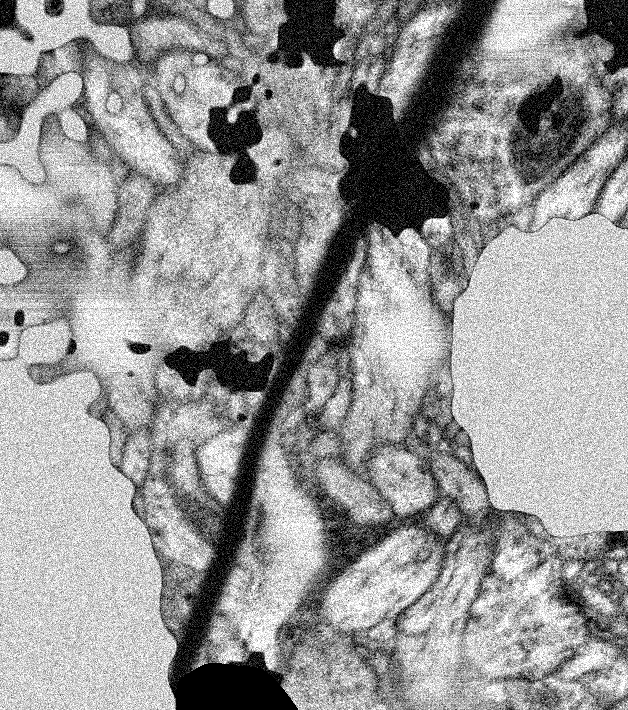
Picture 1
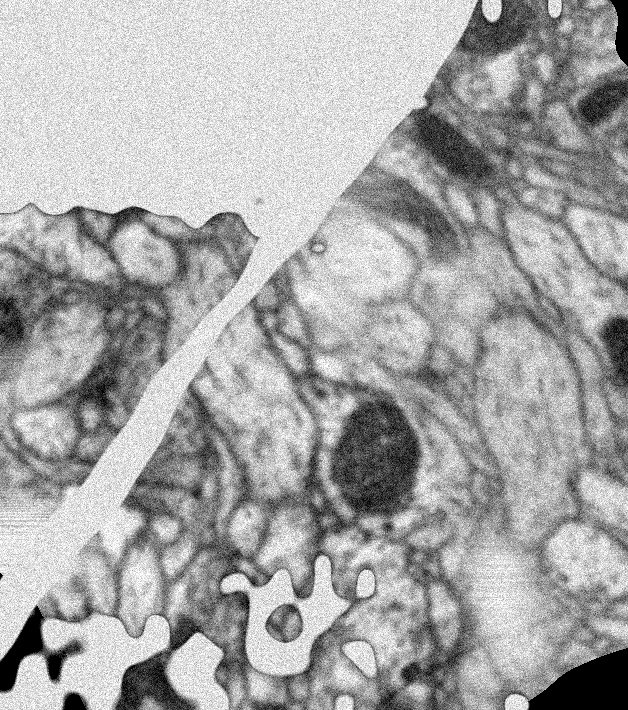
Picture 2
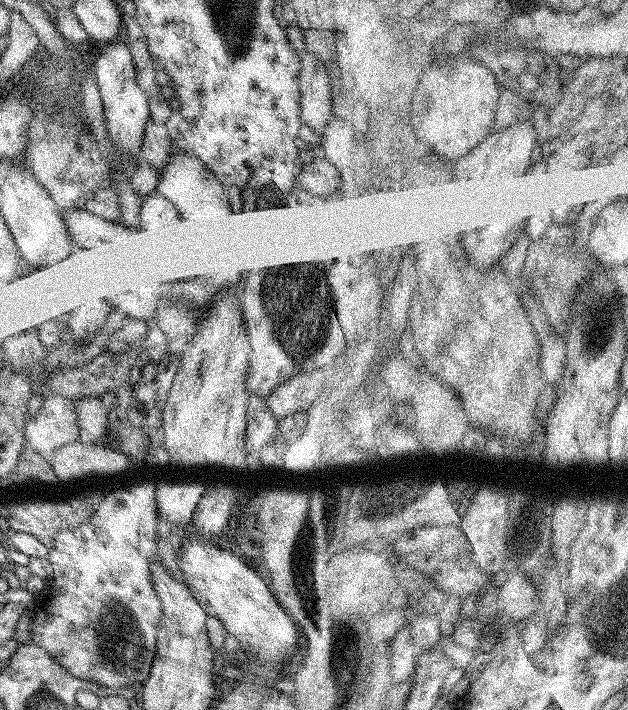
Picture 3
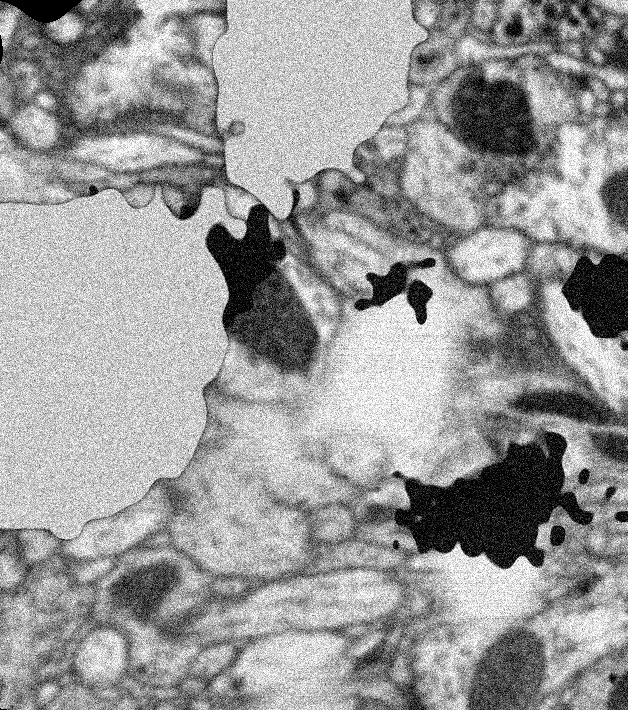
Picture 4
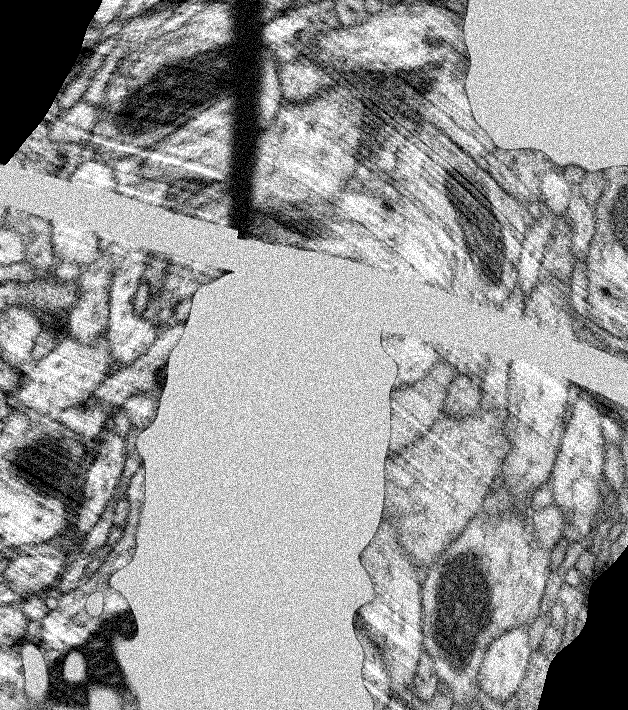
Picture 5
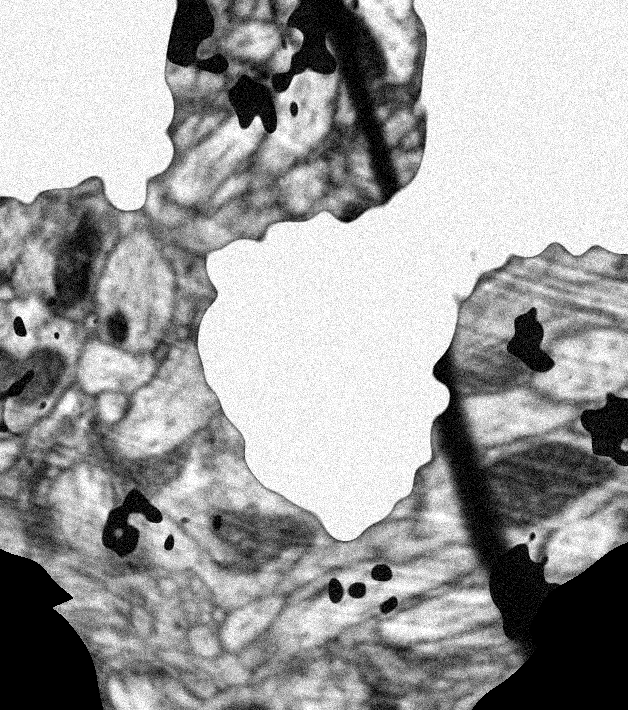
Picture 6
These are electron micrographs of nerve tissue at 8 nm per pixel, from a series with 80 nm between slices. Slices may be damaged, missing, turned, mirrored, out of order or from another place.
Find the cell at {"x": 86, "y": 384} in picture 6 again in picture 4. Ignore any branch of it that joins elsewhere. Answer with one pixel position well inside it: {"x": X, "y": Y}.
{"x": 490, "y": 251}

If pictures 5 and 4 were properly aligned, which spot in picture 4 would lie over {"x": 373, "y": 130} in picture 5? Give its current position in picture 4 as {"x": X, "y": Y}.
{"x": 510, "y": 362}

